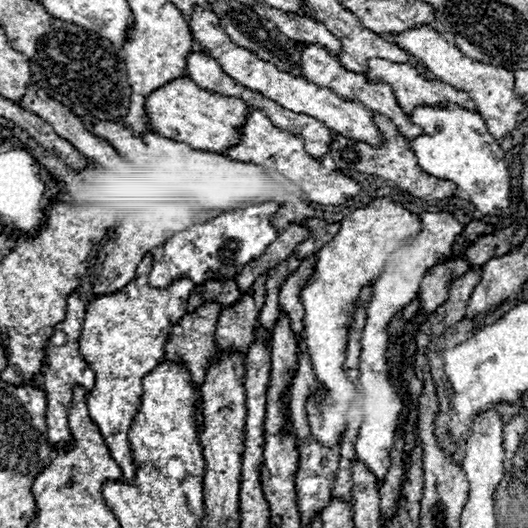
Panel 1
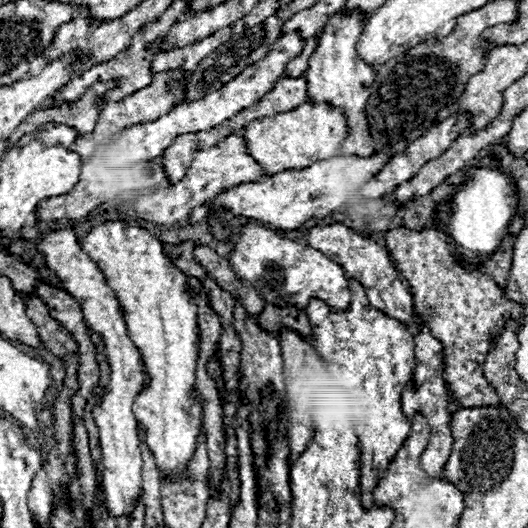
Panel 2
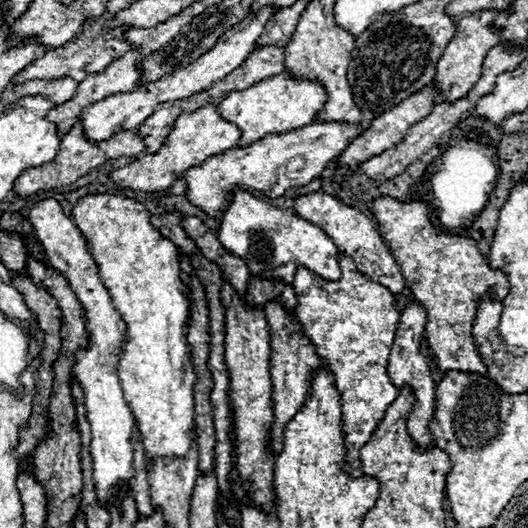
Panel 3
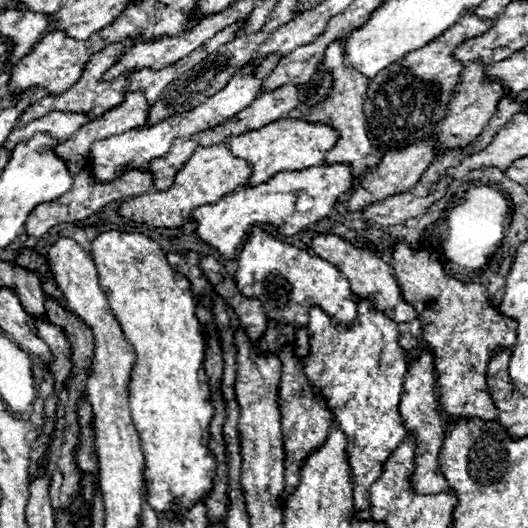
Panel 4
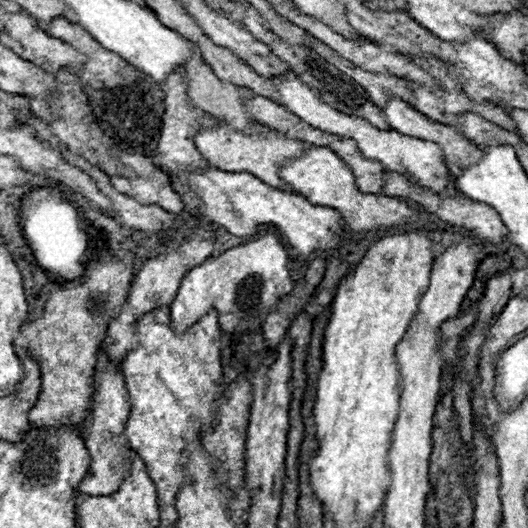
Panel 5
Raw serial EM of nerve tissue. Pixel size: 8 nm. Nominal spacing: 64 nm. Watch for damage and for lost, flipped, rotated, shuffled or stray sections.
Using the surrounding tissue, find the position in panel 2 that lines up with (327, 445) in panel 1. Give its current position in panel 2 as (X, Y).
(170, 462)

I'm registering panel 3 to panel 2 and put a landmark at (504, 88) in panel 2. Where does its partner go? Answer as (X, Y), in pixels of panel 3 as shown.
(487, 49)

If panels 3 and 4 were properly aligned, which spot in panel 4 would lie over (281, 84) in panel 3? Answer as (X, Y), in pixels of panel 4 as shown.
(298, 120)

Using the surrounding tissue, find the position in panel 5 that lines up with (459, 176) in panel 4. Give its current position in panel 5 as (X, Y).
(68, 176)

